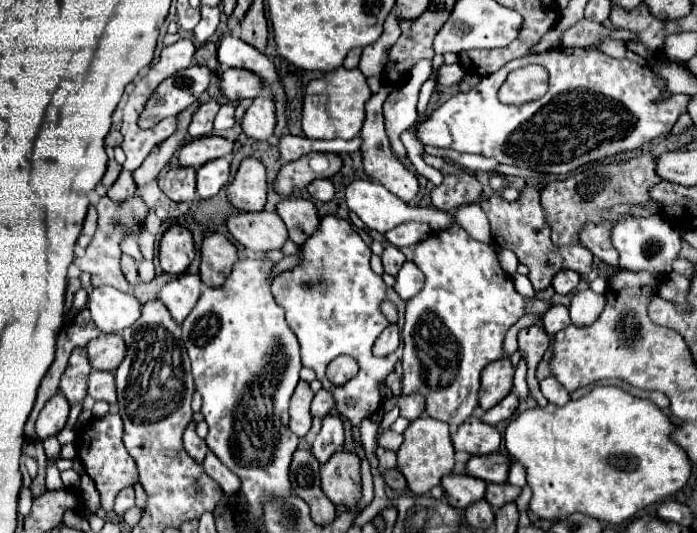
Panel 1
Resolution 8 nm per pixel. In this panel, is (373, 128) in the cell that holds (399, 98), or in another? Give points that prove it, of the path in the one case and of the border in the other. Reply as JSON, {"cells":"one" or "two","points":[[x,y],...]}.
{"cells":"two","points":[[392,88],[389,97],[385,100],[382,107],[384,125],[392,151],[398,156],[398,159],[402,160]]}

